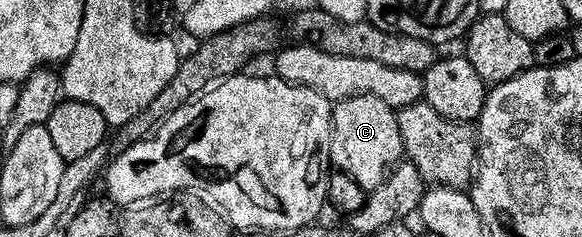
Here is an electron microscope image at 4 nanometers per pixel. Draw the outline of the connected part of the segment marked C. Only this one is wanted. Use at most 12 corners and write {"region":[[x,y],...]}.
{"region":[[334,107],[333,166],[380,186],[404,159],[395,108]]}

